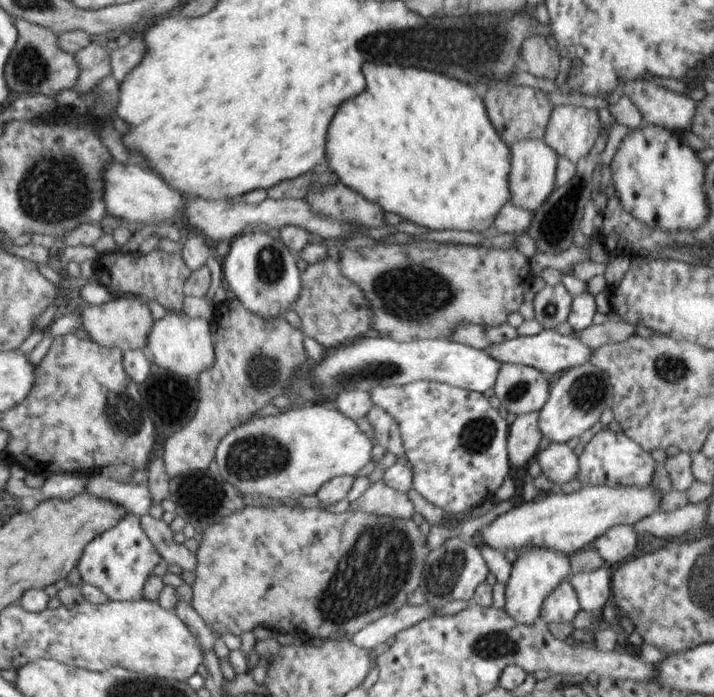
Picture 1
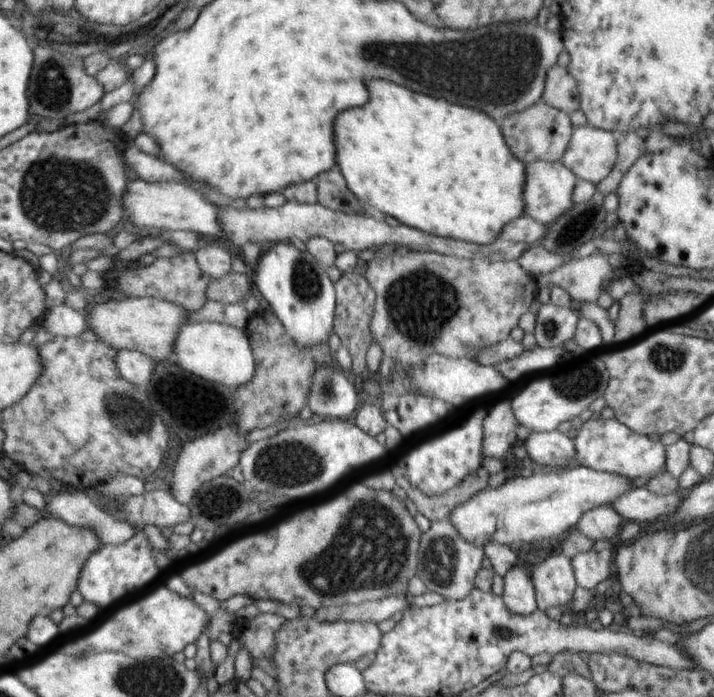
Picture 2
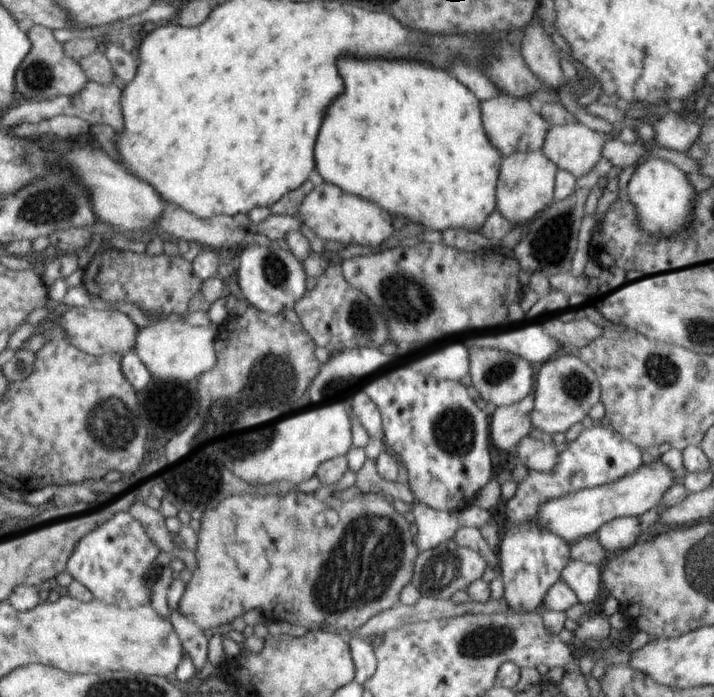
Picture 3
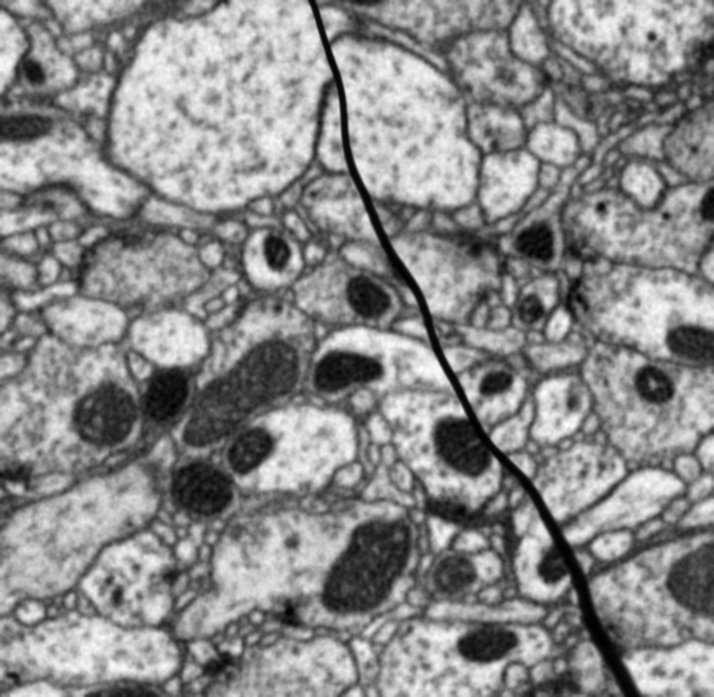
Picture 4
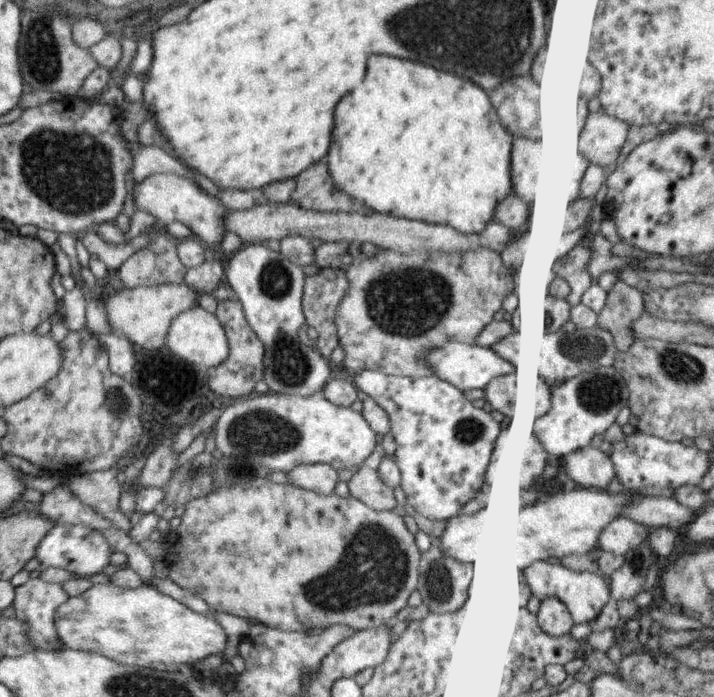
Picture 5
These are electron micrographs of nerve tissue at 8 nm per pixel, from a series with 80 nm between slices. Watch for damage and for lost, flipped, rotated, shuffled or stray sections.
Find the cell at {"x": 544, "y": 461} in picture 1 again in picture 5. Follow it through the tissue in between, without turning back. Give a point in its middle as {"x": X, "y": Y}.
{"x": 589, "y": 467}

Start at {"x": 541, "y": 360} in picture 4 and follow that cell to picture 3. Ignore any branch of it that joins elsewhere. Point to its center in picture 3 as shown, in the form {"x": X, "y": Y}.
{"x": 570, "y": 336}

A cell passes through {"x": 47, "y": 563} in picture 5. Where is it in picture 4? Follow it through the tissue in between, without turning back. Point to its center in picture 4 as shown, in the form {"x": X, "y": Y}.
{"x": 130, "y": 585}

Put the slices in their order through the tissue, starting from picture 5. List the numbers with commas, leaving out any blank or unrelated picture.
5, 2, 1, 3, 4

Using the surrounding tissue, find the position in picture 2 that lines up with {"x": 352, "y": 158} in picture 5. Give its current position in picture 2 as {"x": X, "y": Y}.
{"x": 372, "y": 170}

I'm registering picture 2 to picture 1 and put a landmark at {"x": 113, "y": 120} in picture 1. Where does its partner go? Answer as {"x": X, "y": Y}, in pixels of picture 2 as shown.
{"x": 118, "y": 138}

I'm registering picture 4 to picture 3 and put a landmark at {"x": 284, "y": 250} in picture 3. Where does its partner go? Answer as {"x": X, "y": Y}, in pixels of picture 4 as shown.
{"x": 291, "y": 237}

